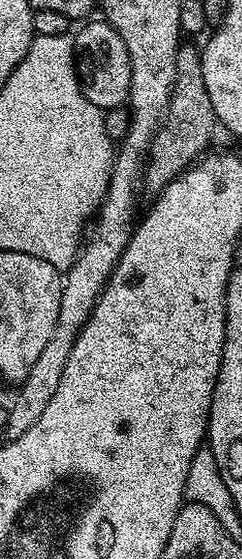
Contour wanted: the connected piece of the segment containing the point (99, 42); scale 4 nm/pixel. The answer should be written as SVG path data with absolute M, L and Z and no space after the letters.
M101 18L90 19L78 28L81 29L73 36L73 59L77 65L77 81L87 102L102 110L122 107L128 101L131 86L131 62L123 38Z

